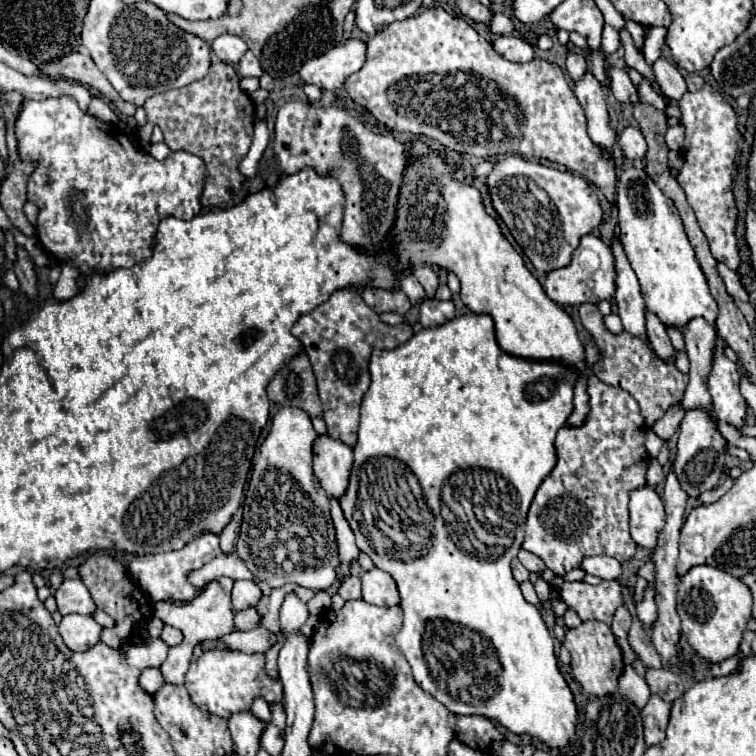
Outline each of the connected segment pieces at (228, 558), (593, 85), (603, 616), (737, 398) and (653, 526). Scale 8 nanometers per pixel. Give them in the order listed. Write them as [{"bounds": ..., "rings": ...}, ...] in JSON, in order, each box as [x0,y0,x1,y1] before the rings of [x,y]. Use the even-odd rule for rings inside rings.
[{"bounds":[188,549,270,591],"rings":[[[236,549],[230,551],[230,553],[224,553],[224,555],[216,557],[216,559],[212,559],[212,561],[206,563],[202,569],[194,571],[194,573],[188,577],[188,581],[190,581],[192,585],[196,585],[196,587],[206,587],[210,581],[214,581],[216,577],[222,577],[222,575],[224,575],[224,577],[230,577],[230,579],[250,579],[250,581],[254,581],[260,589],[262,589],[262,587],[264,587],[264,591],[270,589],[268,583],[254,579],[254,573],[246,567],[246,561],[238,555]]]},{"bounds":[574,71,616,159],"rings":[[[588,71],[582,81],[574,85],[574,93],[582,105],[582,111],[586,115],[586,131],[594,145],[602,151],[606,159],[612,157],[612,149],[616,143],[616,131],[612,127],[604,97],[602,97],[602,87],[594,79],[594,75]]]},{"bounds":[554,577,622,625],"rings":[[[556,577],[554,585],[560,589],[562,601],[574,609],[582,621],[598,619],[610,625],[614,611],[622,605],[622,587],[618,581],[588,585],[582,581],[566,583],[562,577]]]},{"bounds":[708,345,748,429],"rings":[[[720,345],[714,347],[712,371],[708,375],[708,391],[722,421],[738,429],[746,425],[748,403],[738,389],[738,367],[730,359],[726,359],[724,347]]]},{"bounds":[630,485,664,549],"rings":[[[644,485],[630,493],[630,535],[648,549],[654,549],[656,537],[664,527],[664,503],[656,489]]]}]

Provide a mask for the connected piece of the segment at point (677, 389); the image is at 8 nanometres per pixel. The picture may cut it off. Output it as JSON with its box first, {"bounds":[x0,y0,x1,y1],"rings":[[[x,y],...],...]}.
{"bounds":[580,303,688,427],"rings":[[[594,303],[580,305],[580,319],[586,331],[592,335],[594,345],[600,353],[600,359],[592,365],[594,375],[602,383],[628,391],[638,401],[648,427],[652,427],[654,421],[666,413],[668,407],[678,405],[682,401],[682,395],[688,383],[688,373],[680,373],[674,363],[660,359],[646,339],[638,339],[636,335],[630,335],[628,331],[622,331],[618,335],[610,333],[604,325],[602,313],[598,311]]]}

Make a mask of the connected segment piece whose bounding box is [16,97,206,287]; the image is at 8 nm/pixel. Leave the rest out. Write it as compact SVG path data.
M60 97L60 99L46 99L46 101L30 101L26 99L20 107L20 113L18 113L18 119L16 119L16 139L18 139L18 155L22 161L26 163L36 163L36 169L32 171L32 175L28 177L28 201L32 201L40 213L38 213L38 223L36 223L36 233L38 233L38 239L42 243L42 247L50 253L54 253L60 261L72 261L78 269L80 269L80 279L78 279L78 285L82 287L84 285L84 273L88 269L96 269L96 271L110 271L110 269L116 269L116 267L132 267L144 259L148 259L152 255L152 243L154 243L154 233L158 229L158 223L166 217L178 217L178 219L192 219L194 215L200 213L200 191L202 191L202 185L204 185L204 175L206 175L206 169L204 169L204 163L200 157L196 155L190 155L190 153L184 153L184 151L176 151L176 153L170 153L170 157L166 161L156 161L152 155L148 153L142 153L138 151L130 139L126 137L124 131L120 131L116 125L110 125L110 123L102 123L98 119L94 119L92 115L84 113L78 103L72 99L72 97Z

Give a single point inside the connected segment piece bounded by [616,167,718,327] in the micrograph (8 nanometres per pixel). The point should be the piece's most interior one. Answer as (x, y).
(673, 285)

